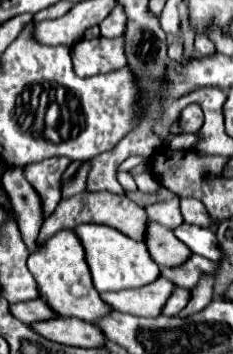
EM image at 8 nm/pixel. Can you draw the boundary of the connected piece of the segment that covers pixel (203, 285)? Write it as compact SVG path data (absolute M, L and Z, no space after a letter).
M201 275L199 283L191 289L191 299L189 299L187 307L181 311L183 315L201 311L213 299L213 281L215 281L213 275Z

